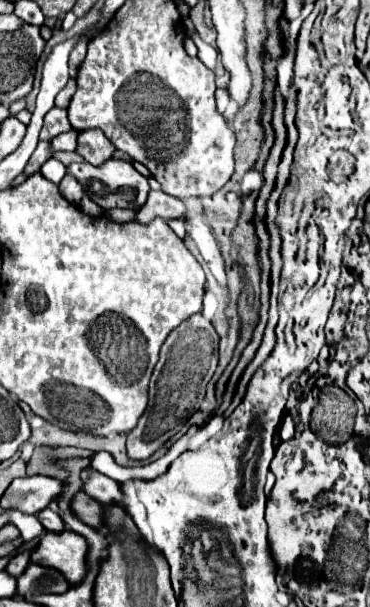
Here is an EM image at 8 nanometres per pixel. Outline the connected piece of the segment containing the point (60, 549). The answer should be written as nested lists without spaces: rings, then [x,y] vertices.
[[[72,530],[46,532],[40,544],[30,552],[34,564],[62,570],[70,584],[78,584],[86,574],[86,542]]]

